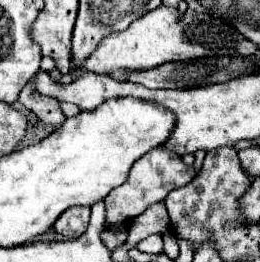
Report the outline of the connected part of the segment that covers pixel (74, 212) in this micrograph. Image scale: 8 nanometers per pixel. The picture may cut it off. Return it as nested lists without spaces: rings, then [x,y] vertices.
[[[70,207],[54,223],[56,233],[64,237],[80,237],[88,229],[90,207]]]

